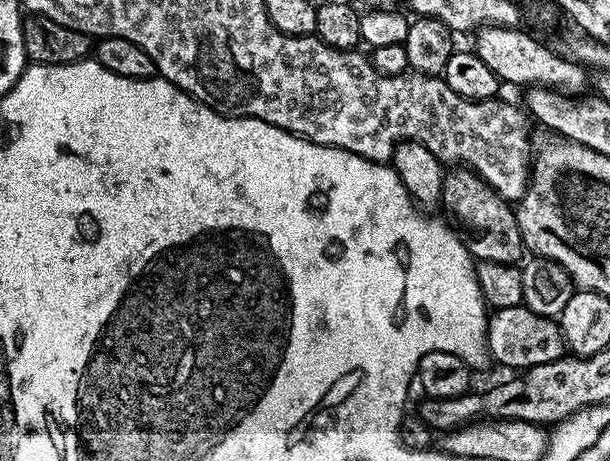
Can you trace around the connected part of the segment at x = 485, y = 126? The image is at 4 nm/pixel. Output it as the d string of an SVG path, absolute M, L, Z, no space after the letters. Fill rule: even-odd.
M273 28L271 35L261 35L261 47L249 51L249 61L245 55L245 65L235 59L229 35L227 39L221 39L217 31L217 37L213 35L209 41L211 43L201 43L199 51L203 59L203 65L199 67L211 69L211 75L207 77L211 99L203 103L221 115L260 119L280 127L282 131L300 135L311 143L345 149L374 163L390 164L391 158L395 156L395 146L412 139L425 145L425 149L429 149L429 153L433 153L433 157L437 157L440 163L462 165L476 171L502 199L518 201L527 191L533 162L533 143L531 147L531 139L527 136L529 119L513 104L502 103L502 98L466 99L453 93L453 89L449 89L447 82L438 75L383 75L372 65L366 54L362 55L362 50L333 49L315 35L293 37ZM205 45L211 45L211 49L207 47L207 53L203 49ZM205 57L211 57L209 65L205 65Z

